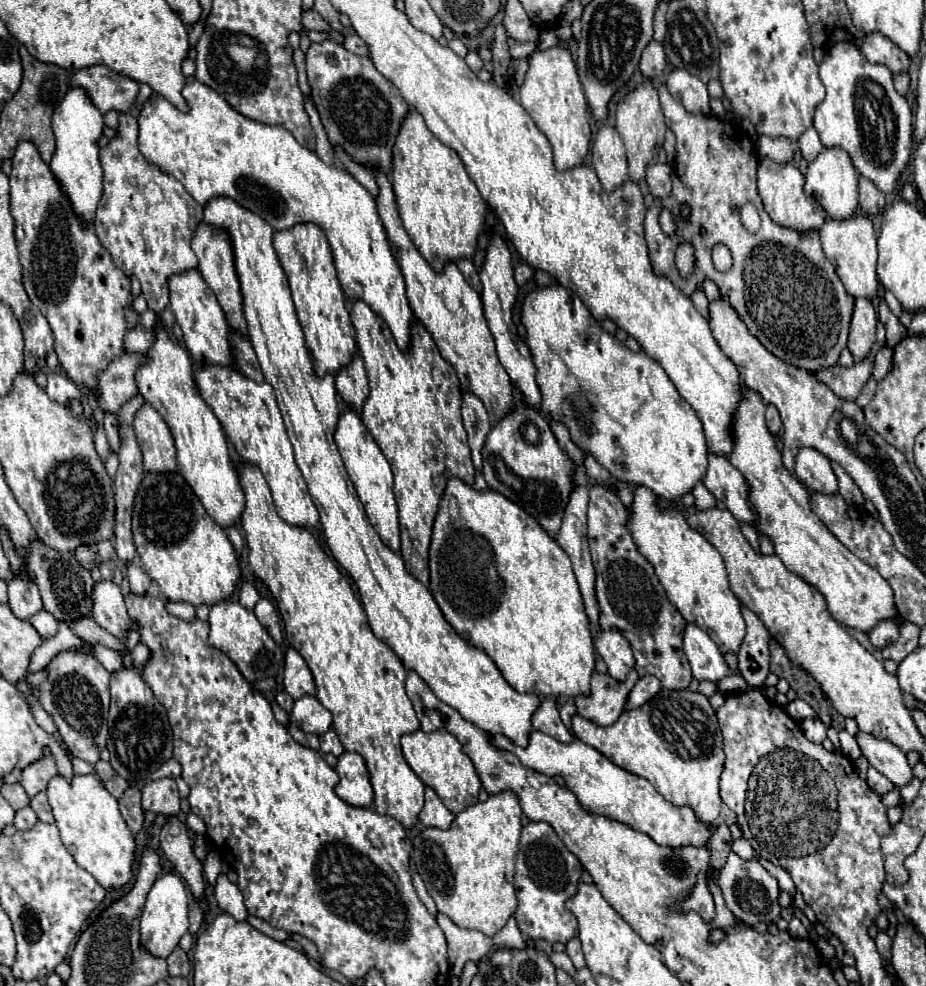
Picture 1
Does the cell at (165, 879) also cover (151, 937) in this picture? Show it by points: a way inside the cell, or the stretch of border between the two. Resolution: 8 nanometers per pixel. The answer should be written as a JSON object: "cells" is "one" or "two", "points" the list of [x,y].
{"cells":"one","points":[[162,910]]}

